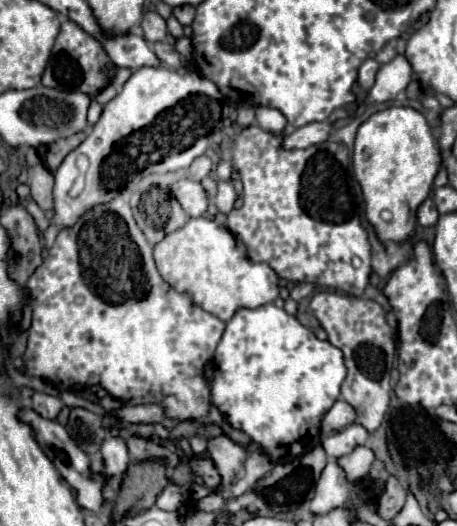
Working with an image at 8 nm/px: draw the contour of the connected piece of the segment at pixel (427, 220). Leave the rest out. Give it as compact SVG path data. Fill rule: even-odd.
M426 198L420 208L418 208L418 224L420 226L434 226L438 222L438 210L434 206L434 200L432 198Z

